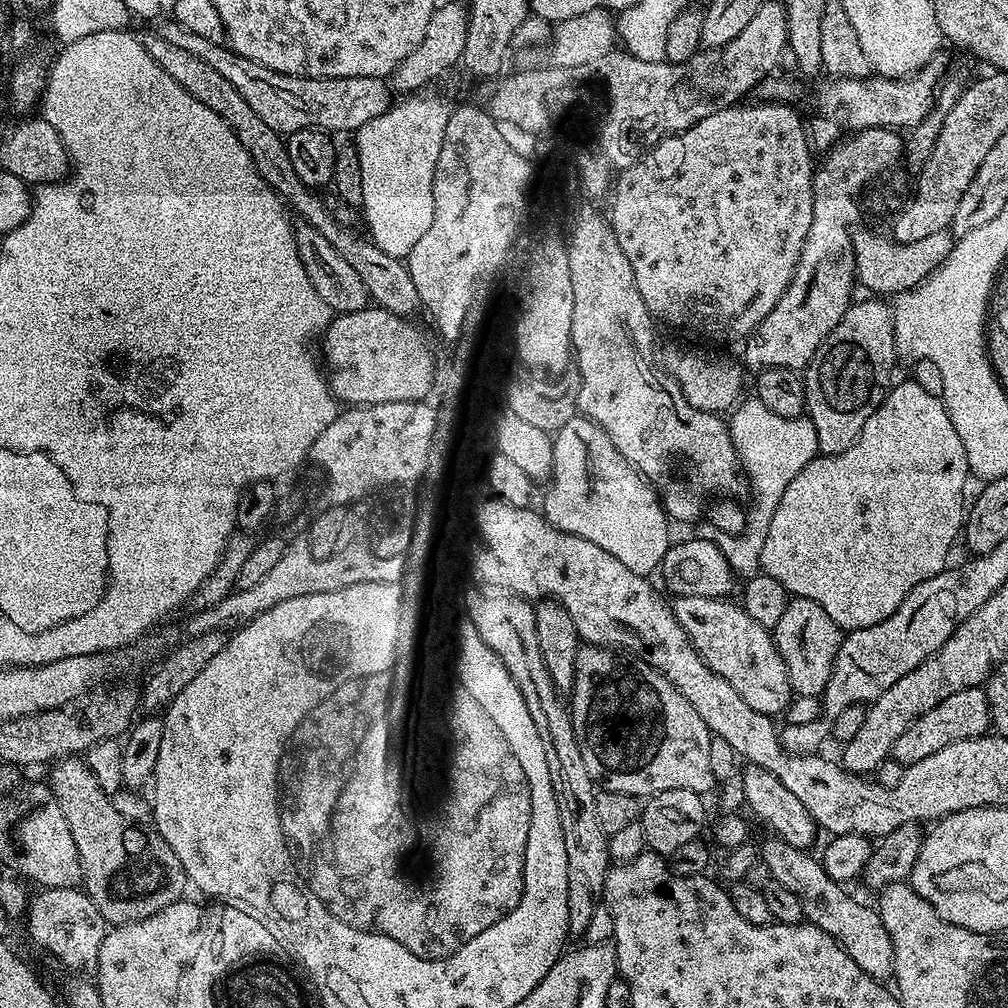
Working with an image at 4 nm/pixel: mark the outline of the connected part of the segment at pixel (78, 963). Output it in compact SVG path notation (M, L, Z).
M40 888L31 897L26 913L28 936L44 952L49 952L64 968L88 974L98 962L98 950L104 941L106 925L98 906L80 888Z

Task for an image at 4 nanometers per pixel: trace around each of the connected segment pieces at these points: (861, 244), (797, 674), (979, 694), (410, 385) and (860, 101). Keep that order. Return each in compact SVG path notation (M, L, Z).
M857 226L850 230L852 251L855 254L856 278L860 286L863 285L872 291L869 293L876 296L893 296L916 288L945 261L955 244L949 231L938 231L929 237L918 238L917 242L897 244L892 237L878 236L864 227Z
M798 596L789 599L782 619L776 628L771 629L771 634L778 654L782 654L782 662L786 662L786 674L792 683L793 693L819 697L826 682L830 682L834 658L845 638L845 633L836 625L834 618L830 618L830 614L826 614L818 602Z
M983 687L958 690L958 694L950 694L946 702L938 702L934 710L926 710L913 724L894 742L891 759L897 764L909 765L922 762L922 758L930 758L930 754L942 750L942 746L950 746L954 742L962 742L970 738L985 735L992 728L992 715L988 704L988 694Z
M369 306L357 312L341 312L333 315L332 321L322 333L324 339L324 360L328 389L344 406L381 404L382 402L420 402L427 392L433 391L432 383L436 373L437 353L432 353L424 332L406 316L399 316L379 306Z
M933 62L919 68L913 76L891 80L888 76L869 74L864 79L832 78L816 92L816 108L828 120L842 124L848 130L862 128L891 128L911 130L931 114L936 94L942 83L939 63Z

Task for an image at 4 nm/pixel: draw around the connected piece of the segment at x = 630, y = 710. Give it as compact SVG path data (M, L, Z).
M584 646L576 655L576 669L572 679L572 691L570 693L570 715L574 734L578 746L582 750L582 762L586 762L586 770L591 774L593 781L598 782L599 787L605 792L621 792L630 794L637 798L647 798L666 790L688 790L708 794L708 791L717 783L714 774L710 770L710 742L713 734L709 732L706 724L702 722L698 711L687 701L687 698L681 694L662 673L651 665L641 662L639 659L632 658L632 661L619 660L615 656L615 651L607 647Z

